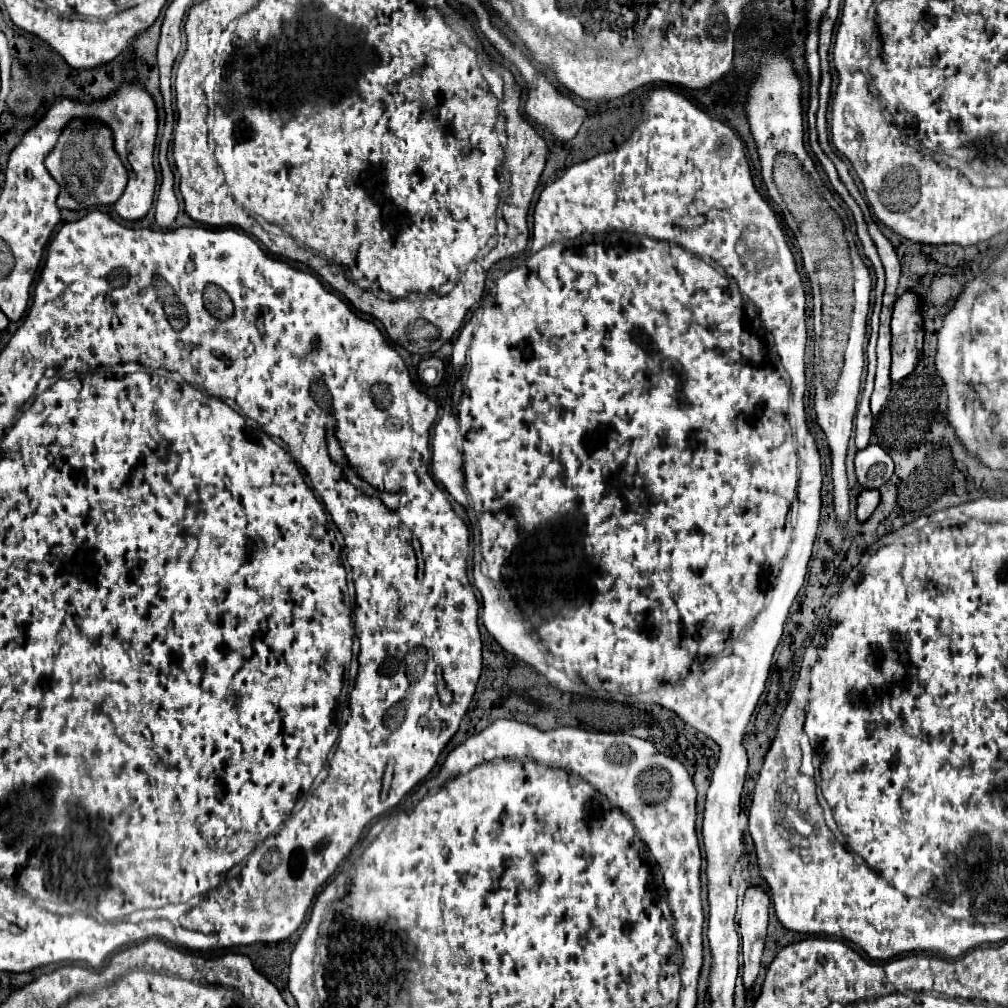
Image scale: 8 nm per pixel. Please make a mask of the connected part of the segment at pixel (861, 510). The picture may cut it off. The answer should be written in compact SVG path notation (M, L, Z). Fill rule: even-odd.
M863 490L857 498L857 520L865 522L879 506L879 490Z

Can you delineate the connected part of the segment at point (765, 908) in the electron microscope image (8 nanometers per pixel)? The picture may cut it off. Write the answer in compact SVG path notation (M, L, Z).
M751 884L745 892L743 906L741 906L741 920L739 920L739 936L741 936L741 952L743 952L743 984L751 988L759 968L761 968L761 954L767 936L767 920L769 920L769 894Z

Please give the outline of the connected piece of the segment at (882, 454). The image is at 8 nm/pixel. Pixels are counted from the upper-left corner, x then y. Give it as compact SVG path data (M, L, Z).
M869 444L855 456L855 472L863 488L881 488L893 476L893 460L881 446Z

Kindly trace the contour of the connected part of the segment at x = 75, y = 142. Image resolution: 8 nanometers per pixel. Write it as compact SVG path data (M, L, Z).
M71 118L59 134L59 142L47 154L45 168L61 186L57 198L59 208L85 210L101 204L113 204L127 186L127 168L115 150L113 130L95 118Z

